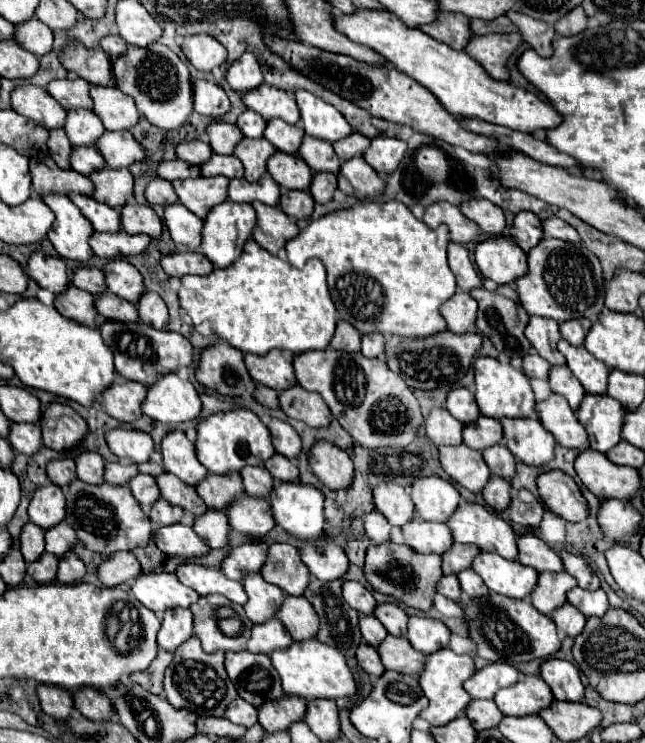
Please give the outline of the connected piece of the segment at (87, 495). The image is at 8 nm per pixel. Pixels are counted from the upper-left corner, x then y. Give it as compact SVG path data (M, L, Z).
M73 481L67 487L67 517L65 521L75 529L79 541L99 555L111 557L117 551L133 551L137 547L147 547L153 537L151 519L143 513L141 505L133 497L129 487L115 485L87 485L83 481Z

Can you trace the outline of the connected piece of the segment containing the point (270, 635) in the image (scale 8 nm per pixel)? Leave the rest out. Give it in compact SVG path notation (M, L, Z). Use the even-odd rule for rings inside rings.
M273 619L273 621L267 621L263 625L253 625L247 649L251 653L269 655L273 651L287 649L291 643L293 641L291 641L291 635L285 631L285 625L277 619Z

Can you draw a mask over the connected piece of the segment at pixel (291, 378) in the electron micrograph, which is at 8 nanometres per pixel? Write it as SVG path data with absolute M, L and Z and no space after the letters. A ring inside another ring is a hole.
M267 353L267 357L245 355L245 365L257 383L275 389L277 393L297 385L293 363L283 353Z

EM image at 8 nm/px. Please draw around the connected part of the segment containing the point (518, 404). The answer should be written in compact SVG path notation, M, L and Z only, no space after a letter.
M479 357L475 361L475 383L477 383L477 405L485 417L505 419L505 417L531 417L535 413L535 395L529 385L529 379L523 371L503 365L493 357Z

